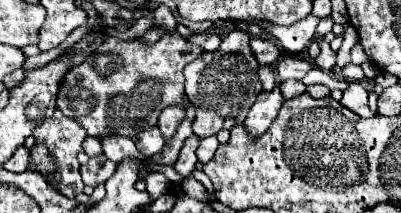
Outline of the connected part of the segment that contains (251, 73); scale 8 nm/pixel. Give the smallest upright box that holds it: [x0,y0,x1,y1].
[185,31,261,135]

